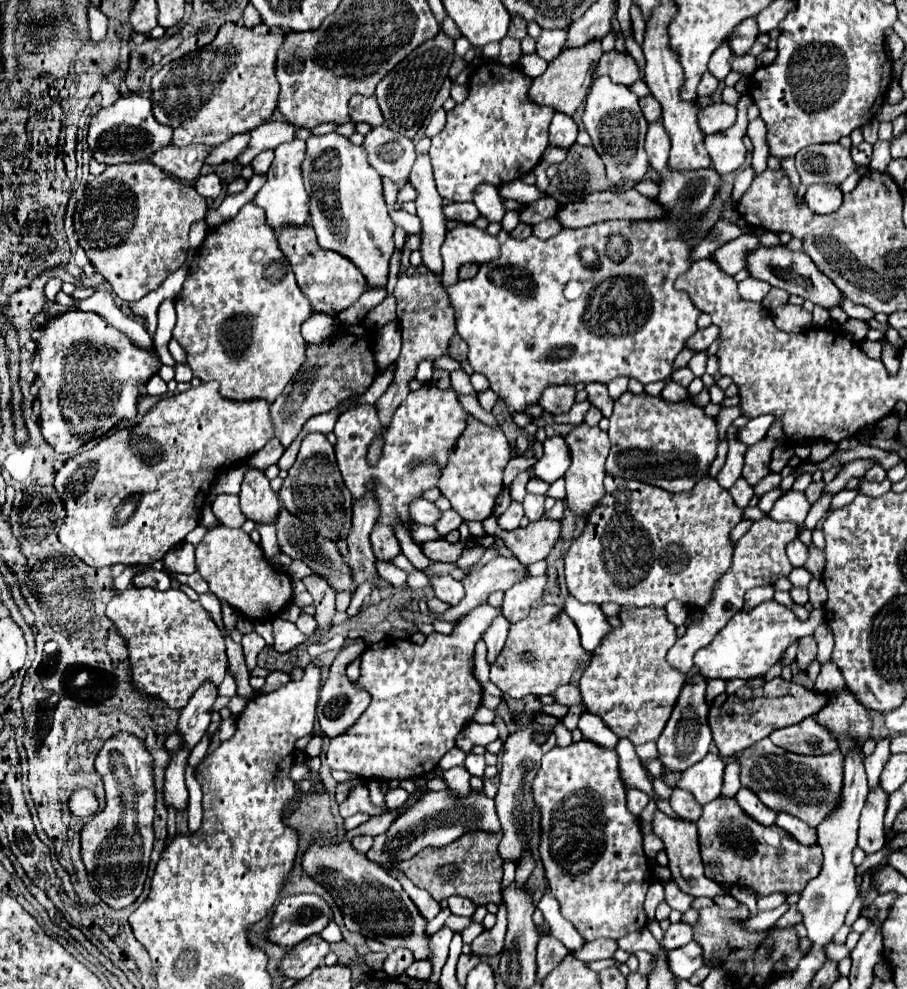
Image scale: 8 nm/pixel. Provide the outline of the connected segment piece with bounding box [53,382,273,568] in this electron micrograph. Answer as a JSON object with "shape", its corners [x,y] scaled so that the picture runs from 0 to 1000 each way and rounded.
{"shape":[[[224,386],[219,390],[213,390],[211,394],[206,394],[204,398],[193,398],[189,402],[180,402],[166,417],[160,419],[160,423],[142,435],[127,435],[120,437],[118,441],[114,441],[105,451],[96,451],[94,457],[87,457],[85,461],[76,463],[69,473],[63,475],[61,485],[58,485],[58,493],[65,499],[65,504],[69,506],[72,512],[72,528],[65,534],[63,542],[65,548],[69,552],[74,552],[76,556],[80,556],[94,570],[103,572],[103,574],[116,574],[116,572],[127,572],[127,570],[136,570],[136,572],[166,572],[173,566],[178,566],[191,552],[195,552],[197,548],[204,546],[204,542],[219,530],[219,522],[224,516],[224,508],[228,506],[228,495],[233,493],[235,485],[252,471],[257,471],[264,465],[275,463],[277,459],[286,457],[297,445],[301,443],[301,429],[299,429],[299,421],[297,421],[297,406],[292,404],[275,404],[275,406],[257,406],[250,404],[241,398],[241,390],[239,386]]]}

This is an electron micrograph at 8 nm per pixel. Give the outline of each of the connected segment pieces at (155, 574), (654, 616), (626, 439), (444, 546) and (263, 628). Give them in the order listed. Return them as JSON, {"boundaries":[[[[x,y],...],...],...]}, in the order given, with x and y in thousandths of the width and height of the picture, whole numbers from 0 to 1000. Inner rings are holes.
{"boundaries":[[[[164,574],[164,576],[155,576],[151,582],[147,582],[147,593],[149,595],[173,595],[173,597],[184,597],[189,595],[189,584],[184,578],[173,576],[173,574]]],[[[685,613],[682,627],[685,627],[685,633],[674,635],[671,643],[667,643],[667,647],[663,647],[663,651],[656,655],[654,667],[643,681],[638,696],[641,696],[641,704],[647,720],[660,724],[667,730],[667,734],[674,736],[682,746],[691,746],[702,754],[711,750],[722,750],[729,744],[742,720],[742,712],[746,712],[746,704],[755,694],[755,681],[746,679],[733,667],[738,655],[746,649],[746,633],[738,629],[733,615]]],[[[689,396],[678,404],[671,431],[674,455],[669,479],[722,489],[735,497],[762,495],[779,479],[791,457],[788,423],[779,423],[775,413],[755,406],[735,406],[727,400]]],[[[477,546],[477,548],[464,550],[464,556],[477,568],[502,568],[510,560],[513,550],[510,548],[495,550],[493,546]]],[[[281,628],[280,629],[280,637],[286,641],[286,643],[290,643],[290,647],[294,649],[294,653],[302,652],[302,645],[301,645],[301,634],[300,629],[298,628]]]]}

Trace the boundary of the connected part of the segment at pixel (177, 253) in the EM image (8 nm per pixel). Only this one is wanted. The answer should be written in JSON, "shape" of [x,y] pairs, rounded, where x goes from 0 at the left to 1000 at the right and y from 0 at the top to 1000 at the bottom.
{"shape":[[[149,164],[116,170],[114,194],[92,194],[87,198],[80,229],[87,241],[87,249],[94,253],[109,277],[125,289],[125,295],[133,303],[147,305],[171,293],[186,277],[191,277],[206,265],[208,231],[211,226],[224,222],[226,216],[226,200],[217,198],[211,186],[202,186],[166,164]]]}

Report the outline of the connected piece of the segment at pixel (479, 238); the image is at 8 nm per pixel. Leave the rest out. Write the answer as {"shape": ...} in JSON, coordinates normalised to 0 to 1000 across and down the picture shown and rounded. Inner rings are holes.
{"shape":[[[506,226],[493,235],[486,249],[488,257],[488,285],[501,287],[505,283],[506,269],[519,263],[544,263],[550,259],[550,245],[546,239],[535,233],[524,231],[521,226]]]}

